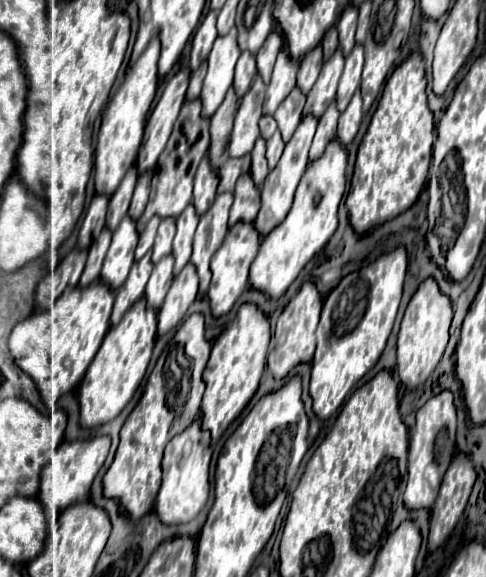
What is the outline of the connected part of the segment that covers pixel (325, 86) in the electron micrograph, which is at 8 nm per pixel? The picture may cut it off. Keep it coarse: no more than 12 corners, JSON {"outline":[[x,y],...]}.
{"outline":[[344,56],[324,62],[308,94],[304,116],[320,118],[336,96]]}

